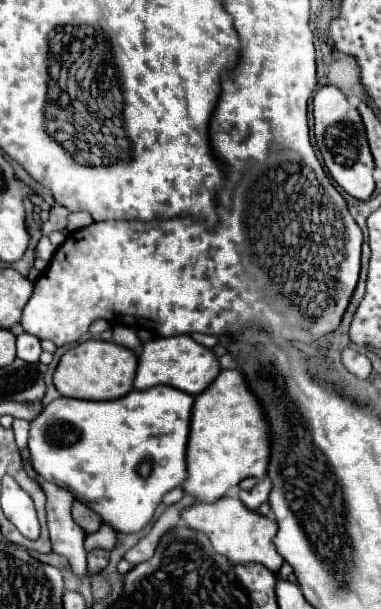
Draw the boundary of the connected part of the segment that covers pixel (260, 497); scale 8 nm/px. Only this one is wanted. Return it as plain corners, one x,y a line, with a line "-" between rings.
263,479
263,481
259,481
253,489
249,489
249,491
239,491
239,499
243,501
243,505
247,507
247,509
257,509
261,503
265,503
267,501
267,497
269,497
269,491
271,491
271,481
269,479

